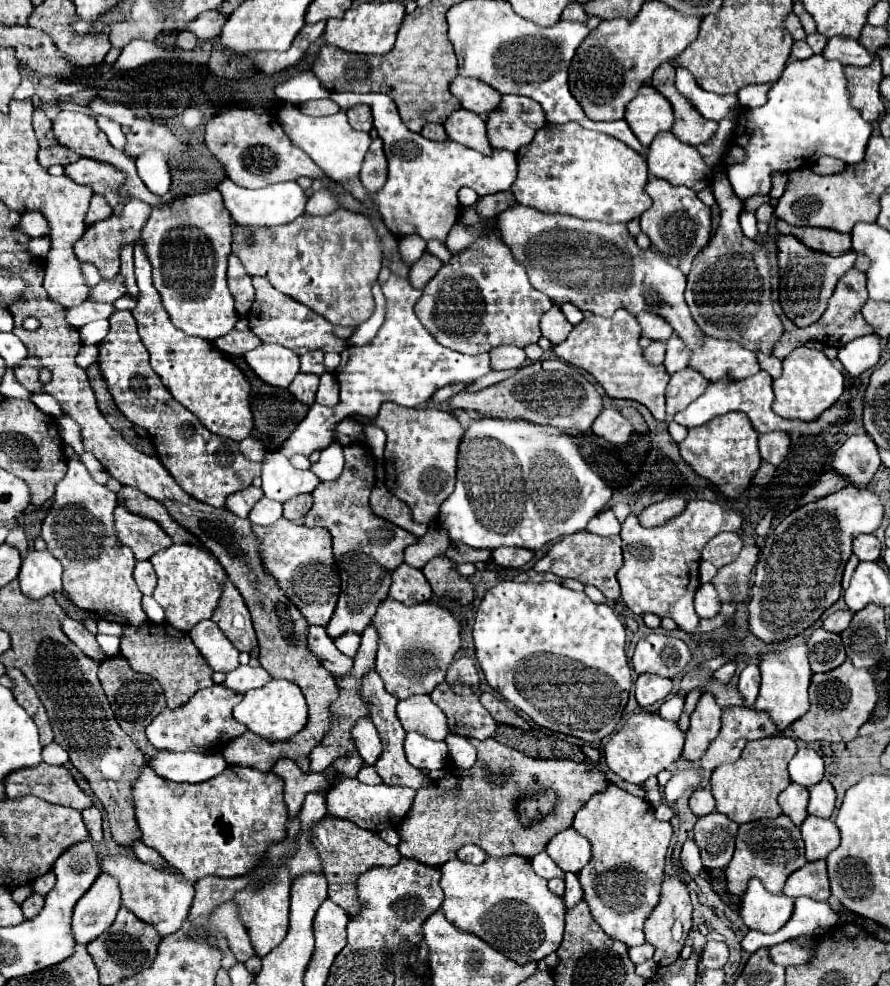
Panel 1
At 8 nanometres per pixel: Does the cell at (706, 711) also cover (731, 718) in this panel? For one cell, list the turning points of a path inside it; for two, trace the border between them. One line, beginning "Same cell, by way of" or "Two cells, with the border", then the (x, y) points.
Two cells, with the border (698, 763), (699, 759), (708, 749), (710, 742), (720, 733), (723, 709)

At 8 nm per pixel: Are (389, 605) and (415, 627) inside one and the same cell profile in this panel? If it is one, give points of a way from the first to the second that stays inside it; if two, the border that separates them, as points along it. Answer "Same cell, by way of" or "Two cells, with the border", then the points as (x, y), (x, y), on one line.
Same cell, by way of (404, 616)

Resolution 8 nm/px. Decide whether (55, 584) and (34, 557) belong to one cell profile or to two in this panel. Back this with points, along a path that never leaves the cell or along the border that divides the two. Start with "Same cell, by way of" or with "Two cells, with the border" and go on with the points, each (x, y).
Same cell, by way of (47, 570)

